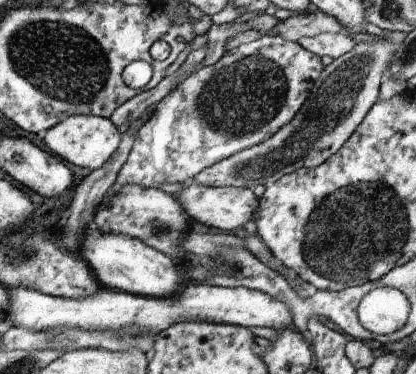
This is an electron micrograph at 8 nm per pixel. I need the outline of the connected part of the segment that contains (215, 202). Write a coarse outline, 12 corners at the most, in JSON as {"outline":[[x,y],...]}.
{"outline":[[182,183],[190,219],[234,232],[255,218],[259,198],[242,187]]}

